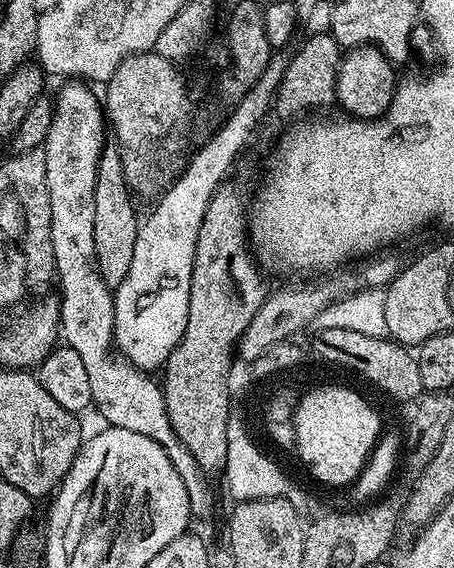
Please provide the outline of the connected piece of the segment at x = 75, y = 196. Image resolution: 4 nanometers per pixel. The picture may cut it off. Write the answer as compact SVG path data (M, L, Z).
M73 79L58 91L53 101L53 122L51 131L47 131L47 139L43 146L47 159L47 191L51 195L51 247L53 248L53 267L55 270L56 292L59 294L61 307L60 336L64 344L70 345L83 362L87 371L87 379L91 379L92 408L101 412L106 426L127 431L139 431L139 435L147 435L155 439L167 451L167 459L179 471L183 479L183 487L187 491L190 518L205 521L213 513L213 495L209 487L210 478L195 463L195 455L187 451L175 435L175 427L171 427L171 419L167 415L165 394L162 386L152 381L150 374L143 369L136 369L126 357L117 352L113 344L113 328L115 327L115 307L113 306L114 290L103 283L103 275L99 275L99 259L95 255L95 183L97 168L101 154L107 148L107 116L102 102L92 93L88 84Z

